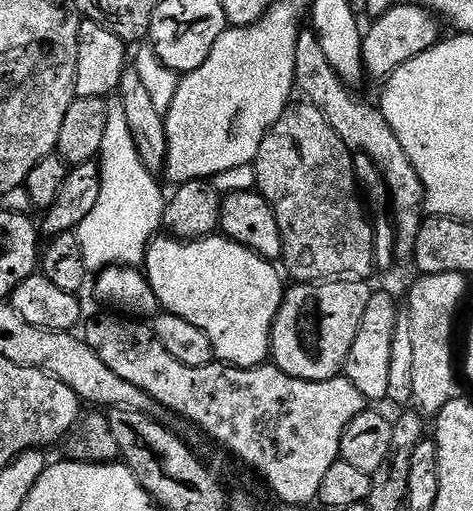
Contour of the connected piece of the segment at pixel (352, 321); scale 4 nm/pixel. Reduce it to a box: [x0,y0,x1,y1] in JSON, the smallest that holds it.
[269,279,373,381]

